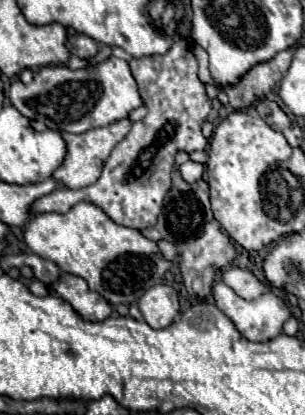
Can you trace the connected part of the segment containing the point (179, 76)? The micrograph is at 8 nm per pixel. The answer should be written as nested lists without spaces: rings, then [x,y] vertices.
[[[180,39],[170,47],[166,55],[130,59],[130,71],[138,83],[138,91],[148,107],[148,113],[142,121],[136,121],[130,133],[114,147],[108,161],[104,163],[102,175],[94,185],[82,189],[60,187],[50,195],[38,199],[32,205],[32,213],[66,213],[80,201],[90,201],[102,207],[112,221],[124,227],[148,229],[154,227],[166,191],[170,191],[170,173],[174,167],[174,155],[178,151],[196,151],[206,149],[208,141],[200,133],[202,123],[206,121],[212,103],[206,95],[204,83],[198,79],[198,63],[192,53],[192,47],[186,39]]]

